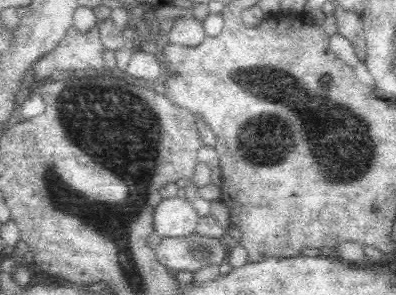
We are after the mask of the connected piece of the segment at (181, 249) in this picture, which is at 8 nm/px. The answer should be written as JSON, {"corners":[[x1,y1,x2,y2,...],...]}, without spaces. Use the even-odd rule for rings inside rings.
{"corners":[[195,232,183,238,163,239,154,254,172,273,187,271,195,274,204,267,219,268,227,261,228,249,220,239]]}

